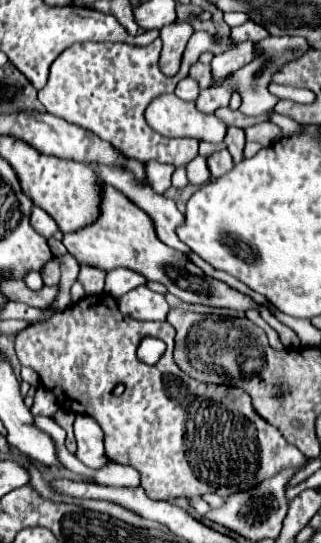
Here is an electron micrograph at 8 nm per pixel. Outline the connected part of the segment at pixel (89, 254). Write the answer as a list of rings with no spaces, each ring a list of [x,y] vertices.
[[[102,184],[102,190],[100,190],[100,218],[96,218],[96,222],[90,222],[86,228],[80,228],[76,232],[64,232],[62,244],[68,248],[68,252],[72,256],[78,258],[80,264],[98,266],[106,272],[110,272],[114,268],[130,268],[130,270],[142,274],[146,280],[154,280],[154,282],[164,284],[170,294],[182,298],[184,302],[190,302],[190,304],[232,308],[232,310],[240,310],[240,312],[244,312],[248,308],[258,308],[260,316],[278,332],[280,342],[284,344],[284,348],[290,350],[290,348],[298,348],[298,344],[300,344],[296,332],[290,330],[288,326],[284,326],[282,322],[278,322],[266,308],[254,304],[252,298],[240,294],[238,290],[228,288],[224,282],[206,276],[182,252],[172,250],[170,246],[164,246],[158,240],[158,236],[154,232],[154,226],[148,220],[148,214],[144,214],[134,202],[130,202],[114,186]]]

